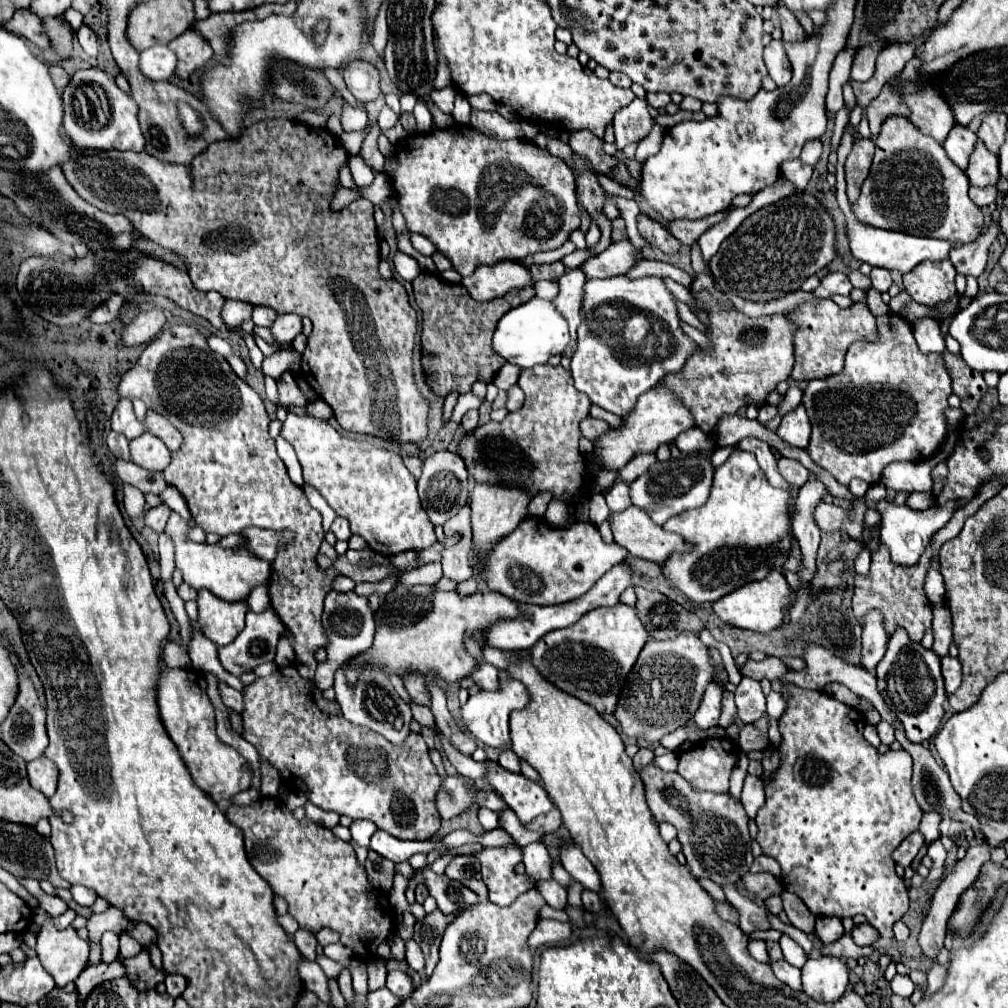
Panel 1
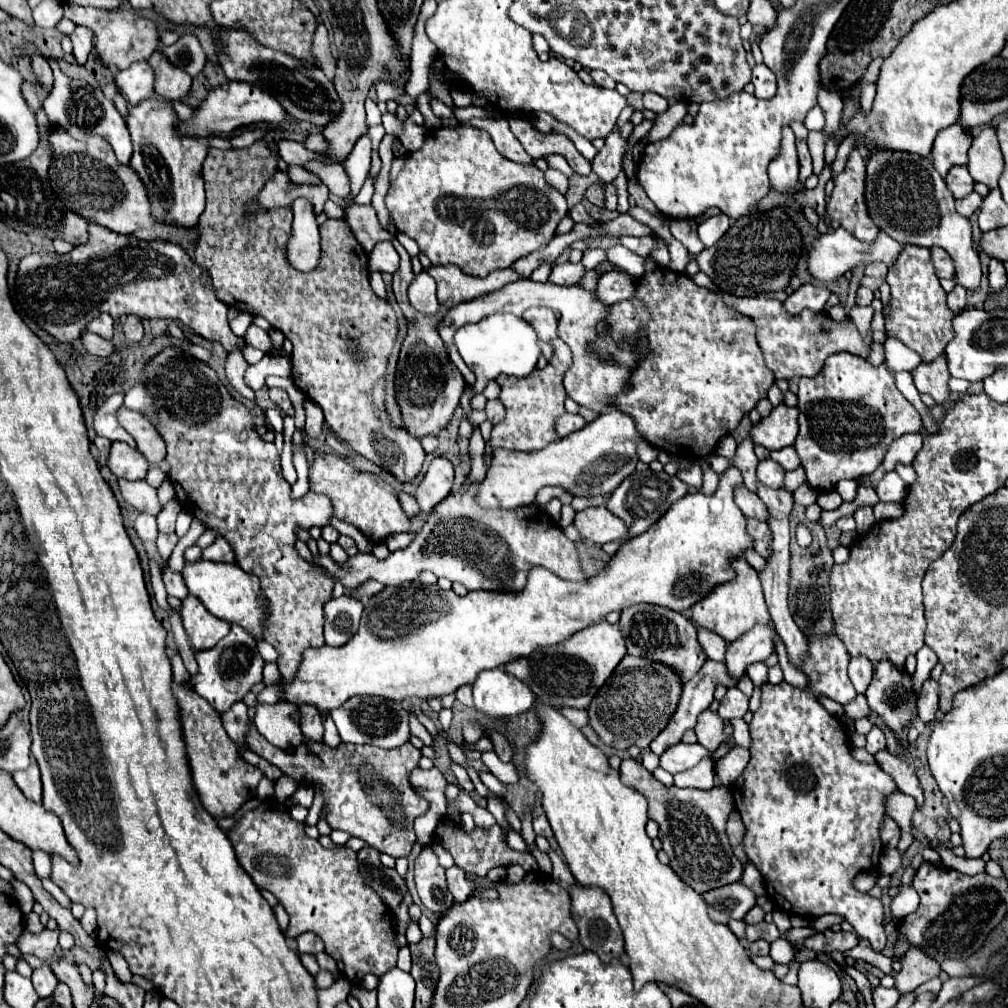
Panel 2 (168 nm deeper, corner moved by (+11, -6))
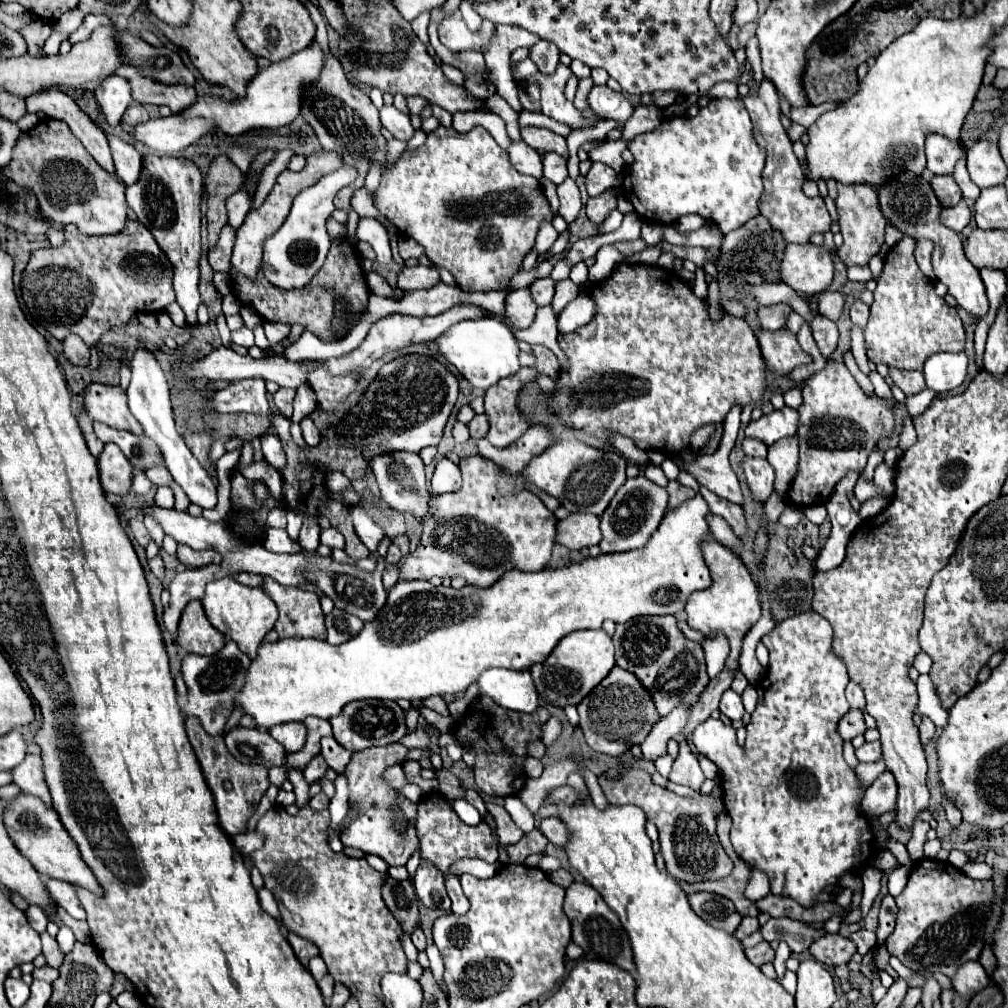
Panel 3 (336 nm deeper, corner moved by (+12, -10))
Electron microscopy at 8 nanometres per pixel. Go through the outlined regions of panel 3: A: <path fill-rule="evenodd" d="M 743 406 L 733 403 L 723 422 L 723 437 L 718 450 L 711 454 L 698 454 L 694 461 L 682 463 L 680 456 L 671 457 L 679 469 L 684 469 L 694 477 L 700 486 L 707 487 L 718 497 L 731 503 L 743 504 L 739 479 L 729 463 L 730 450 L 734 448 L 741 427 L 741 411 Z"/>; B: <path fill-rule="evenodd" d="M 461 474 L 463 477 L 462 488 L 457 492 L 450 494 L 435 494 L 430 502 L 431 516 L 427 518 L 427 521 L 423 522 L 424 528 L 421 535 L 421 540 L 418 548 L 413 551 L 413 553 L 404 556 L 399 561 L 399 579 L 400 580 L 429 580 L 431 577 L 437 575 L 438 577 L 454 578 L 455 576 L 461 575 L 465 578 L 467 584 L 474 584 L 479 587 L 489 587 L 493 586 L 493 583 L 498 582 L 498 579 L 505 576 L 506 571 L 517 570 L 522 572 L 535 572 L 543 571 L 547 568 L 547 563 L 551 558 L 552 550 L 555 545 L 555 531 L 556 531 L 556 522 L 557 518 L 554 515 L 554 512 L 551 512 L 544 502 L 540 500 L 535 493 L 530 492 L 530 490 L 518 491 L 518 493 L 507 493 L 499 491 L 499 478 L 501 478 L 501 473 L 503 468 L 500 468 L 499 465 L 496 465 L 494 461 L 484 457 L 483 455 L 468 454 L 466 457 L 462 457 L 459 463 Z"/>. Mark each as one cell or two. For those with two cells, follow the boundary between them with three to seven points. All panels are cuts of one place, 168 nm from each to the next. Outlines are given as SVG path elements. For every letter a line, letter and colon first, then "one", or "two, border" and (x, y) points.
A: one
B: one

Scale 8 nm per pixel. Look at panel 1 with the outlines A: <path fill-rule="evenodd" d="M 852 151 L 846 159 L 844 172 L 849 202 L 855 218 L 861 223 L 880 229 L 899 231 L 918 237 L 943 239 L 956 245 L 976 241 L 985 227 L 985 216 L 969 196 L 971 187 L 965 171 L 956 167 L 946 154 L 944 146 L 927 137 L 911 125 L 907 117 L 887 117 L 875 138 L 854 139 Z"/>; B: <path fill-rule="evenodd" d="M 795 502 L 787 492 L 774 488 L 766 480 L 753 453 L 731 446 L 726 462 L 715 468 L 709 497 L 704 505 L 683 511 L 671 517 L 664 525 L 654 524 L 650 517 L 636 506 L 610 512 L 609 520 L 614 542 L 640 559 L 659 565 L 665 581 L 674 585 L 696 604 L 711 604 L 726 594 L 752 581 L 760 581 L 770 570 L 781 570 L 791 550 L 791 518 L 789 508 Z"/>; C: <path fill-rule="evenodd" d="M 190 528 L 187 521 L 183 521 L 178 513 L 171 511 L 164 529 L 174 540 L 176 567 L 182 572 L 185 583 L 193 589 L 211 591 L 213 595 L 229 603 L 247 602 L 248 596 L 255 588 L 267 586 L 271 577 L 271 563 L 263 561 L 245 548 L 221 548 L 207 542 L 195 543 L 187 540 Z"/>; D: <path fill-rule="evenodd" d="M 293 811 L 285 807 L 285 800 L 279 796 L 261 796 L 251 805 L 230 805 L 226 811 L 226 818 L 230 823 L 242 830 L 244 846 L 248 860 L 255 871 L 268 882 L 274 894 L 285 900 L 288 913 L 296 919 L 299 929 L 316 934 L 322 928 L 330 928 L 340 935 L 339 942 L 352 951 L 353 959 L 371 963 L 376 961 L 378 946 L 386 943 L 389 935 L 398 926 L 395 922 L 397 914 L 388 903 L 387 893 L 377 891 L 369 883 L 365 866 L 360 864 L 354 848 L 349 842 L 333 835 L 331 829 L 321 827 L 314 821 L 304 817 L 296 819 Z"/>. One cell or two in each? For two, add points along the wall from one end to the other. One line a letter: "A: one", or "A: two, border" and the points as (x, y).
A: two, border (874, 138), (872, 162), (853, 204)
B: two, border (661, 525), (666, 530), (675, 531), (690, 548), (685, 551), (673, 551), (657, 564)
C: one
D: one

